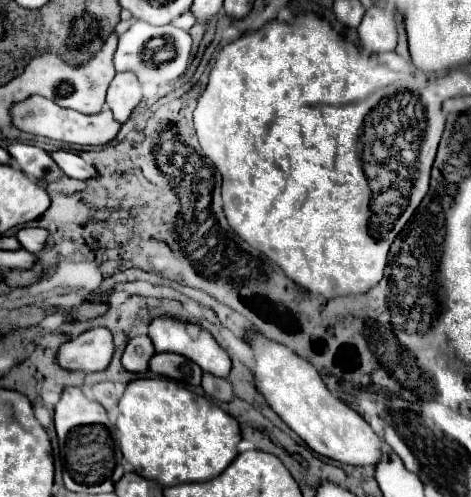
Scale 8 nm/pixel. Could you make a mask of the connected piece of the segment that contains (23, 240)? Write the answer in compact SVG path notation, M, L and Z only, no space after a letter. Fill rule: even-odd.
M24 227L24 229L20 229L16 233L16 239L20 239L20 247L24 247L30 253L36 253L38 249L42 249L46 237L48 237L48 231L46 229L30 229L30 227Z

